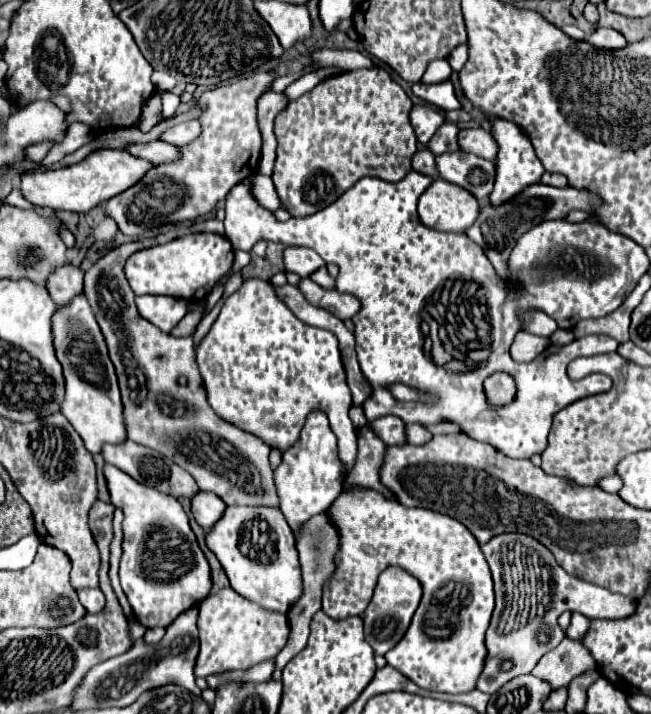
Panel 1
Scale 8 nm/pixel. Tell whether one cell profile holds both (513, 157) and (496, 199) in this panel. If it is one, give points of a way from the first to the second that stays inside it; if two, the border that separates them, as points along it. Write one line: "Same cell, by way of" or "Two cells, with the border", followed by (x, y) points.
Same cell, by way of (502, 181)

